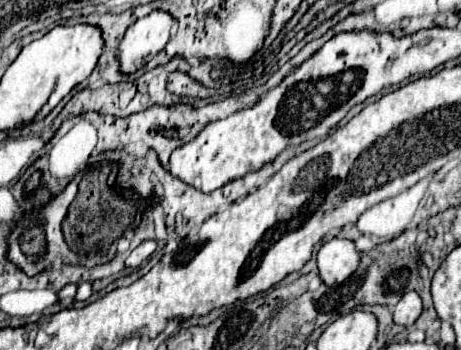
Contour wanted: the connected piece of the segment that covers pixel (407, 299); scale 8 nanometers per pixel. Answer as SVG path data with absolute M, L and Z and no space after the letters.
M409 291L401 297L401 301L397 303L395 311L393 311L393 319L399 325L411 325L417 321L417 317L421 315L421 297L417 291Z

